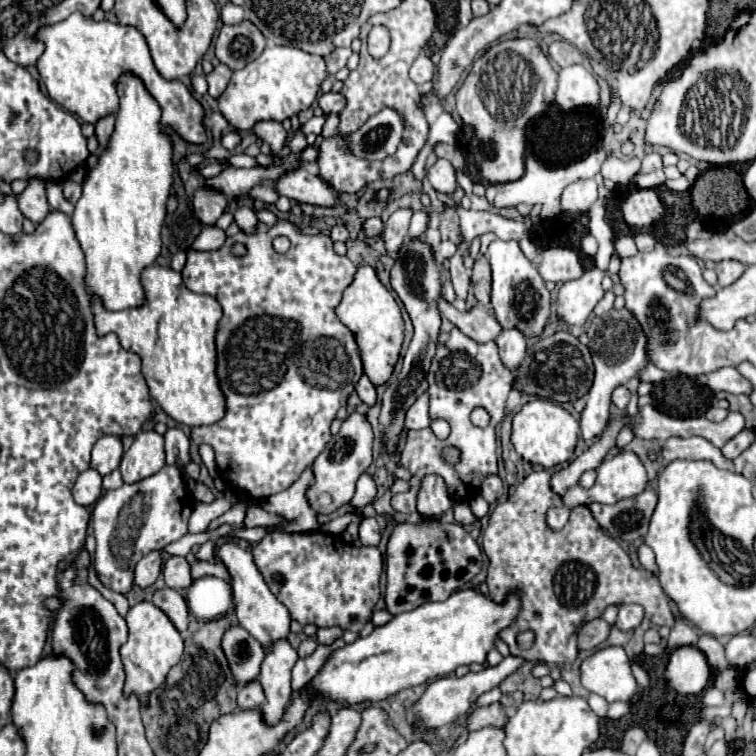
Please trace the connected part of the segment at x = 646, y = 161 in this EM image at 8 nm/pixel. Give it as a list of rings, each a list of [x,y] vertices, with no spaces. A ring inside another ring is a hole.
[[[650,152],[642,158],[642,164],[640,164],[640,170],[638,174],[646,174],[646,172],[652,172],[656,168],[662,168],[662,156],[656,154],[656,152]]]

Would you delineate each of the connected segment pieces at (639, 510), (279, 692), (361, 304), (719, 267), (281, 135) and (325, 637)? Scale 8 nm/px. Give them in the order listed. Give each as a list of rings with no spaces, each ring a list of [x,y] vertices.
[[[646,488],[642,494],[618,500],[618,504],[590,504],[594,518],[606,528],[614,538],[634,542],[648,532],[650,516],[656,508],[658,494],[652,488]]]
[[[284,638],[272,642],[272,646],[266,650],[258,682],[266,692],[266,702],[260,708],[268,724],[276,724],[282,718],[282,712],[292,698],[290,672],[296,660],[298,660],[296,650]]]
[[[370,266],[358,268],[354,282],[344,290],[344,298],[336,308],[336,316],[340,318],[342,324],[350,328],[350,332],[358,342],[364,374],[370,378],[374,386],[384,384],[398,362],[400,346],[404,340],[404,320],[396,300],[384,288],[384,284],[378,280],[376,272]]]
[[[722,260],[716,264],[716,274],[718,274],[718,286],[728,286],[734,280],[738,280],[744,272],[744,264],[738,260]]]
[[[274,120],[254,124],[252,132],[254,132],[260,140],[264,140],[264,142],[268,142],[268,144],[272,146],[274,156],[276,156],[278,150],[286,144],[286,136],[288,136],[288,132],[282,128],[282,124],[280,124],[280,122],[274,122]]]
[[[334,626],[334,628],[320,628],[318,632],[316,632],[316,640],[320,642],[320,644],[332,644],[336,638],[340,638],[342,636],[342,628],[338,628],[338,626]]]

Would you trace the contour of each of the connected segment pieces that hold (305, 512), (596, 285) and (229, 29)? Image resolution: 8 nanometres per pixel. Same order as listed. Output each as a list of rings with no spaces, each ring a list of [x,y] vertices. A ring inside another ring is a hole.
[[[308,466],[302,476],[292,484],[288,490],[270,496],[268,500],[262,500],[262,508],[268,512],[282,514],[284,518],[290,520],[286,526],[278,526],[276,530],[286,530],[286,532],[314,532],[320,528],[316,522],[316,514],[308,506],[306,496],[302,496],[302,488],[308,488],[312,484],[312,466]]]
[[[594,266],[592,270],[586,270],[580,278],[564,282],[556,298],[556,316],[568,326],[582,326],[594,310],[596,302],[604,296],[604,290],[600,286],[602,278],[604,272]]]
[[[242,20],[234,26],[224,24],[214,44],[216,58],[232,70],[244,68],[246,64],[256,60],[262,54],[264,46],[266,38],[250,20]]]

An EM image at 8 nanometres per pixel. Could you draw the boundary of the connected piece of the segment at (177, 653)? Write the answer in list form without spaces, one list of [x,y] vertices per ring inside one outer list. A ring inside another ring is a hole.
[[[140,602],[126,614],[128,642],[122,646],[122,662],[126,670],[126,696],[134,694],[142,706],[148,706],[152,690],[156,690],[168,676],[170,668],[182,658],[182,636],[168,620],[168,616],[156,608],[152,602]]]

